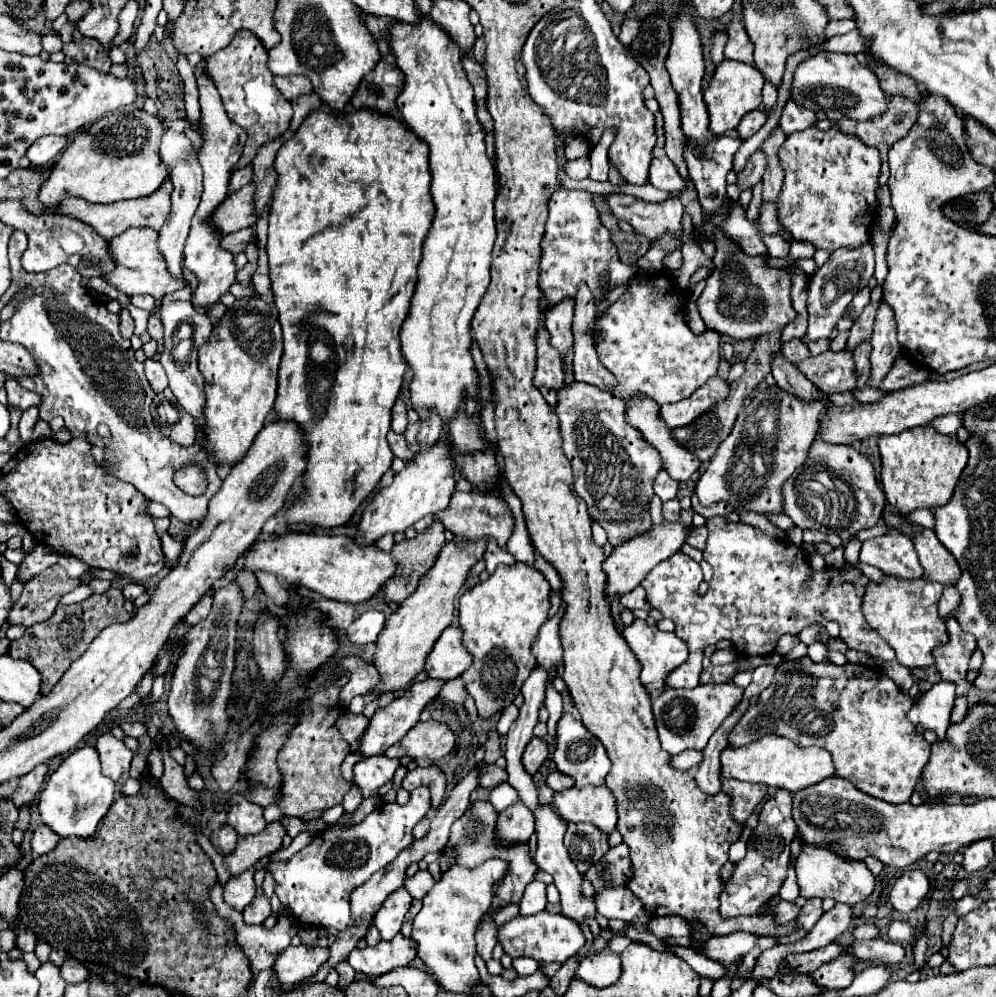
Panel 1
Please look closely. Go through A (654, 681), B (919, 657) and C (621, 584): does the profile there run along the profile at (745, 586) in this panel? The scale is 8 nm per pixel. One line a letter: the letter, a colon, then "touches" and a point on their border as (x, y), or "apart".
A: touches (680, 663)
B: touches (872, 627)
C: touches (659, 563)

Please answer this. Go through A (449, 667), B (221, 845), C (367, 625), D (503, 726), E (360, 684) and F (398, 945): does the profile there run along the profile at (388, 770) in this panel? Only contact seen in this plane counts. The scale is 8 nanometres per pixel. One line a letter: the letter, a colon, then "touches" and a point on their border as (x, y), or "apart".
A: apart
B: apart
C: apart
D: apart
E: apart
F: apart

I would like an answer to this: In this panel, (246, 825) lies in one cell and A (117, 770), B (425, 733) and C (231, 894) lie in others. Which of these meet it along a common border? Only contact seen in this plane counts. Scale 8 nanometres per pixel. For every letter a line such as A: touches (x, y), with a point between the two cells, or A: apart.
A: apart
B: apart
C: apart

